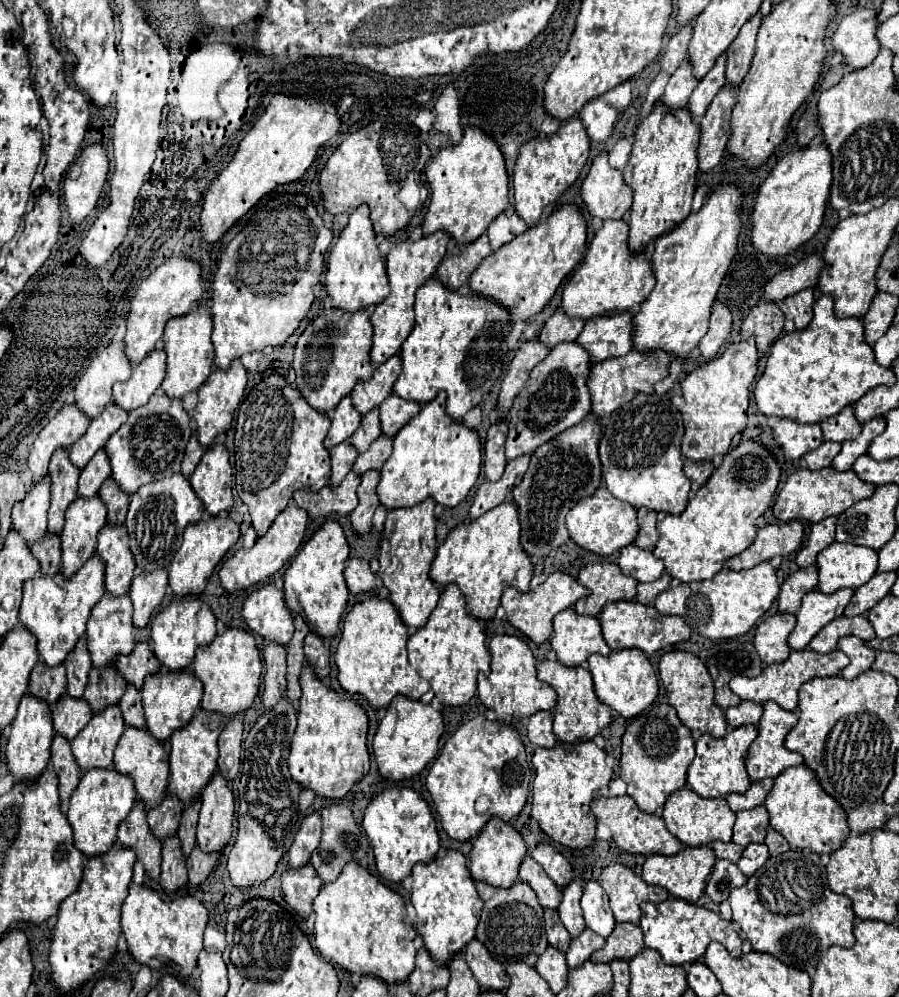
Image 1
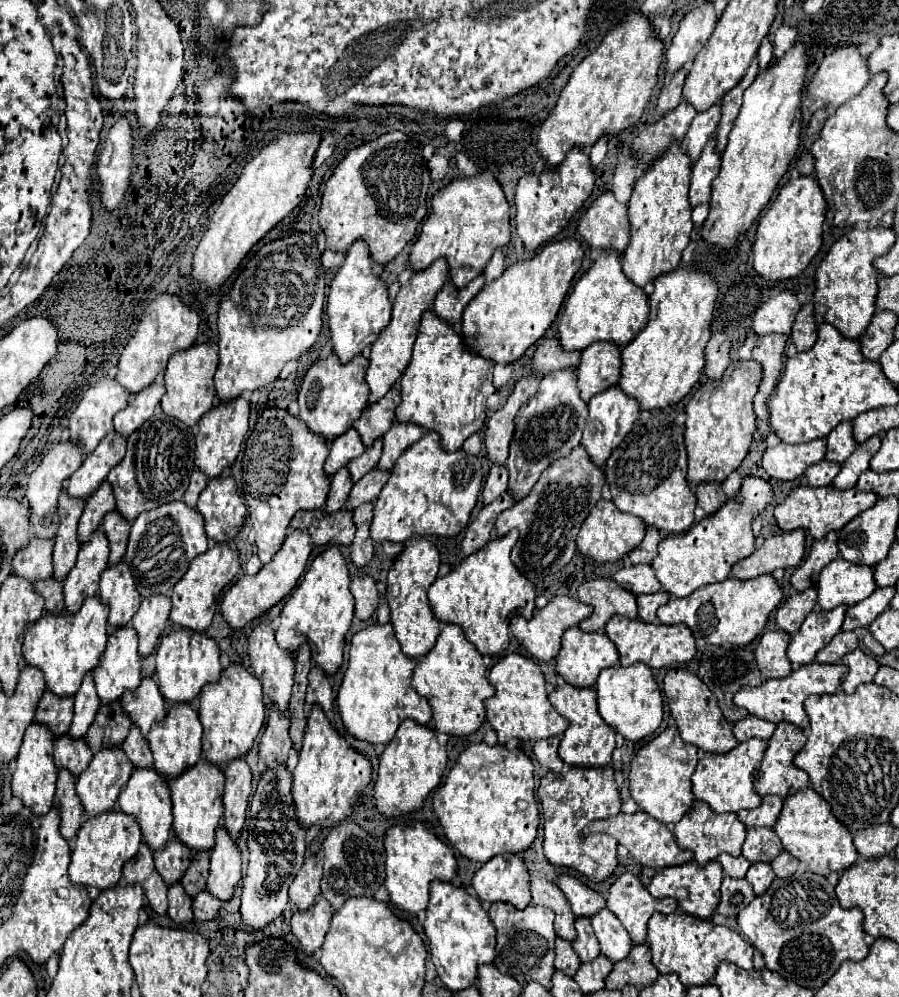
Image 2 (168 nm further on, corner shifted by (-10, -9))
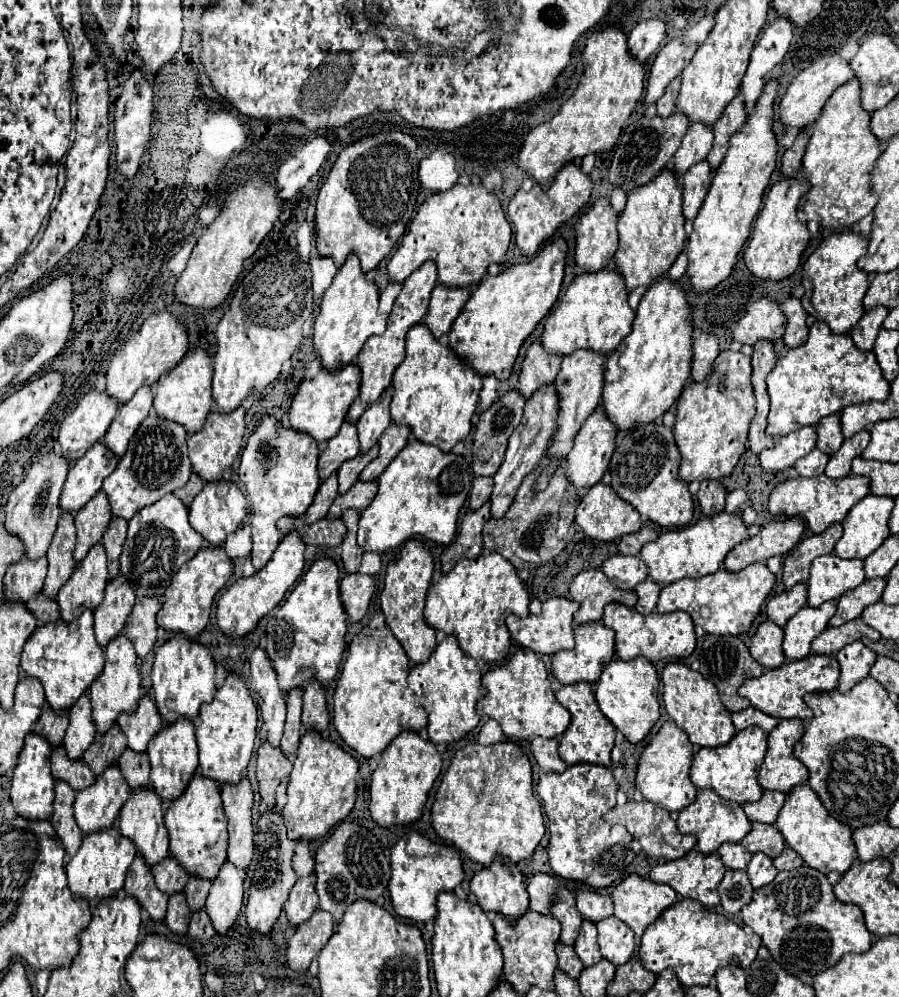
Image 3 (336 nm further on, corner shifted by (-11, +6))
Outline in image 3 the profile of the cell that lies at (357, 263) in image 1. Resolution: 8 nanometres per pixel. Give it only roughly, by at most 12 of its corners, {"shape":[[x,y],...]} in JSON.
{"shape":[[350,253],[322,295],[314,349],[326,369],[386,331],[380,289]]}

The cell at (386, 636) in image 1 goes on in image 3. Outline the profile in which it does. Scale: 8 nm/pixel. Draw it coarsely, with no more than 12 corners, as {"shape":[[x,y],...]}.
{"shape":[[388,627],[350,643],[334,727],[364,757],[426,727]]}

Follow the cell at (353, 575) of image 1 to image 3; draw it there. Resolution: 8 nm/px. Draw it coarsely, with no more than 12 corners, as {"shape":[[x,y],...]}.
{"shape":[[350,573],[340,581],[346,613],[360,621],[374,595],[374,579]]}

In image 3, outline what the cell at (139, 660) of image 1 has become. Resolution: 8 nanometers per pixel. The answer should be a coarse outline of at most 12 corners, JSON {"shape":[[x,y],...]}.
{"shape":[[152,697],[134,713],[120,713],[118,725],[128,747],[144,751],[162,721]]}

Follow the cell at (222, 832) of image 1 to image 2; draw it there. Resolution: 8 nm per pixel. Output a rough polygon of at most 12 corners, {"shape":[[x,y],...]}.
{"shape":[[217,828],[207,888],[227,902],[241,880],[241,852]]}

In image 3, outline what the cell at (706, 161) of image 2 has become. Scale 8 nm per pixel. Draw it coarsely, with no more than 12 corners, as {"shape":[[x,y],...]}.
{"shape":[[706,159],[684,173],[684,217],[694,219],[710,187]]}

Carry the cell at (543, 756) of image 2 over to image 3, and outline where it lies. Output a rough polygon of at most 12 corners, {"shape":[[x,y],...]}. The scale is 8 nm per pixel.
{"shape":[[558,737],[532,739],[540,769],[562,773],[568,765],[558,753]]}

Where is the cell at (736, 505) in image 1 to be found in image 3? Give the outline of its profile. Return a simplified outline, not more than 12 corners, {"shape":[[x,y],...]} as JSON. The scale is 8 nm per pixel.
{"shape":[[720,511],[642,547],[660,585],[704,577],[748,539],[738,513]]}

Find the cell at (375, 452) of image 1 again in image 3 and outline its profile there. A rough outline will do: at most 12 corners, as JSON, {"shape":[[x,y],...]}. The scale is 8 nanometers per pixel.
{"shape":[[376,479],[356,481],[338,495],[328,517],[336,519],[350,507],[366,509],[378,489]]}

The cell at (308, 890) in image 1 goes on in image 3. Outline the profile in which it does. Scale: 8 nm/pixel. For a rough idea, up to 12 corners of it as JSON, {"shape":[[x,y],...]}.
{"shape":[[316,909],[288,941],[288,965],[306,971],[334,931],[330,913]]}

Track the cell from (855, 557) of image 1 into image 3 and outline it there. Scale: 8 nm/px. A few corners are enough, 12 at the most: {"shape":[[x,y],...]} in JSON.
{"shape":[[862,559],[812,561],[808,605],[820,607],[866,579]]}

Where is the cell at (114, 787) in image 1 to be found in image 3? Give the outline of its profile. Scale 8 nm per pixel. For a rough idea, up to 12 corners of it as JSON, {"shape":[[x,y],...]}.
{"shape":[[116,827],[90,833],[66,865],[70,891],[116,895],[136,845]]}

